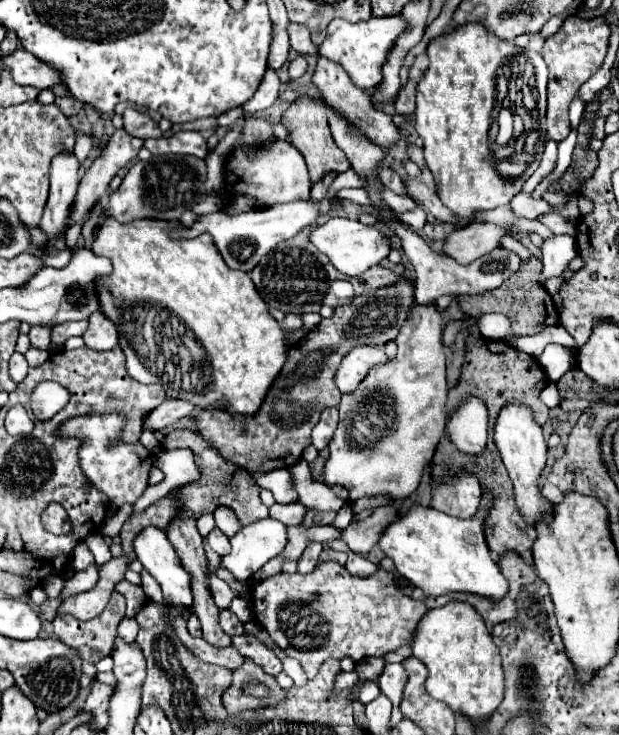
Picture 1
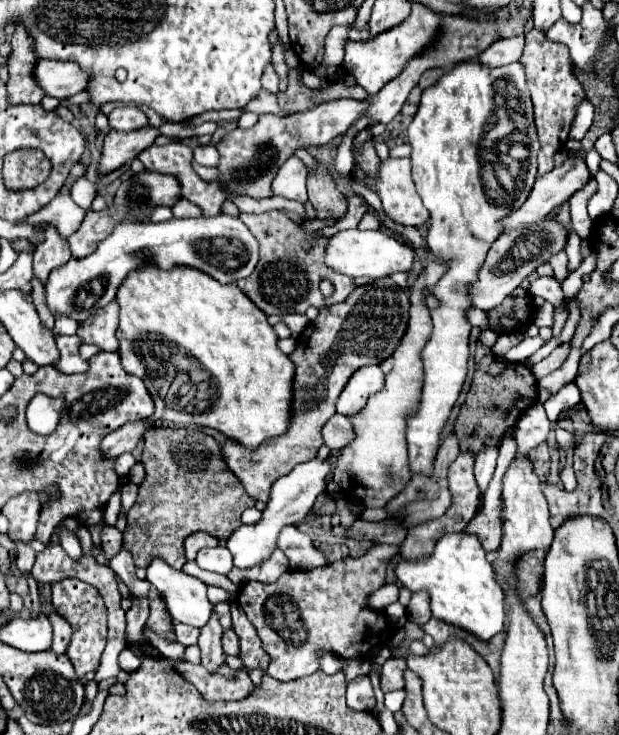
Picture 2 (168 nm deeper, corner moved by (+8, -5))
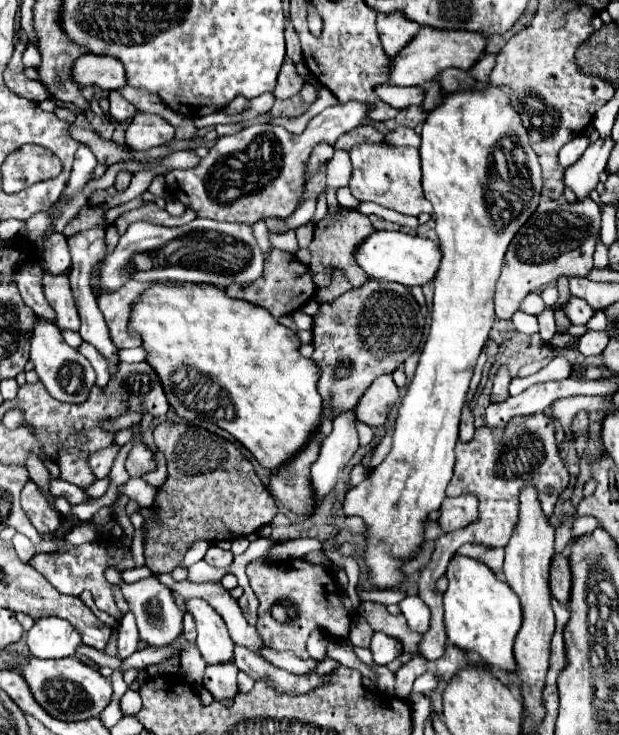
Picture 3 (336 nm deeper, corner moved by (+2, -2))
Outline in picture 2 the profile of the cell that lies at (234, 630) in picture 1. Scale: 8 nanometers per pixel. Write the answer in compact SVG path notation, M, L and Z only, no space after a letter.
M228 630L224 632L222 636L222 646L224 646L224 652L228 656L240 656L240 644L238 644L238 636L234 630Z

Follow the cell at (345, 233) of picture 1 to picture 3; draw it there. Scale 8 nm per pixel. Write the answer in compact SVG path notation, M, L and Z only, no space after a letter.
M374 231L354 249L352 255L368 277L402 283L406 287L432 281L440 267L440 249L434 241L402 231Z

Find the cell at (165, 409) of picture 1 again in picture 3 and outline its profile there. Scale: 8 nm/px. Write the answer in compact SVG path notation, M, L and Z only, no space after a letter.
M112 443L112 445L108 445L108 447L104 447L104 449L100 449L100 451L90 455L88 463L90 463L90 467L92 467L92 471L94 471L94 475L98 479L104 479L110 473L112 463L114 463L118 453L120 453L120 445Z

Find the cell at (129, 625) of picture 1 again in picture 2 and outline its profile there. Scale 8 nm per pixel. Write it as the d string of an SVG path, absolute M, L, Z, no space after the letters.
M129 649L122 650L119 654L118 661L121 670L126 672L135 671L141 665L140 659Z

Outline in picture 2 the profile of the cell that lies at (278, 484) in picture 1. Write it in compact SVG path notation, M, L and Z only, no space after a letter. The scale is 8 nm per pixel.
M308 460L308 462L298 464L288 476L282 476L282 478L278 478L274 482L272 492L270 492L270 502L268 502L268 506L264 510L262 520L258 524L254 524L254 526L242 524L228 538L226 548L232 552L236 568L258 566L260 562L264 562L274 552L278 532L286 524L296 524L298 520L304 520L310 514L316 498L326 490L326 480L332 474L332 468L334 468L334 464L330 460Z

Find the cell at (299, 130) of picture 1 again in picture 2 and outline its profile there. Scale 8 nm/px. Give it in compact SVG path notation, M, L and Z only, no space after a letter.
M318 166L318 170L310 172L308 176L308 200L312 202L316 218L320 220L332 218L334 222L338 222L348 212L346 196L336 190L334 180L322 166Z

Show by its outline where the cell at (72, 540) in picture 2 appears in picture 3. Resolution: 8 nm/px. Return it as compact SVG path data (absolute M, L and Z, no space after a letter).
M30 455L28 461L26 461L26 469L28 469L28 473L30 473L30 479L38 485L38 489L40 489L42 495L46 497L48 505L54 507L56 497L50 493L50 473L48 473L46 465L44 465L36 455Z

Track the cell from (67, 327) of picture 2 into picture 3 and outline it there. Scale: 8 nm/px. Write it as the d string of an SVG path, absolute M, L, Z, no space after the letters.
M44 271L44 295L46 301L56 311L56 323L60 329L80 329L80 317L76 311L76 303L70 289L70 277L68 273L52 275Z

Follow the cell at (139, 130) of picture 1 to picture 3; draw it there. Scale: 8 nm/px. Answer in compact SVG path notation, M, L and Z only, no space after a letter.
M112 91L108 95L108 99L110 99L110 115L118 123L124 123L126 119L130 119L138 113L138 109L132 103L128 103L124 97L120 97L120 93L116 93L116 91Z

